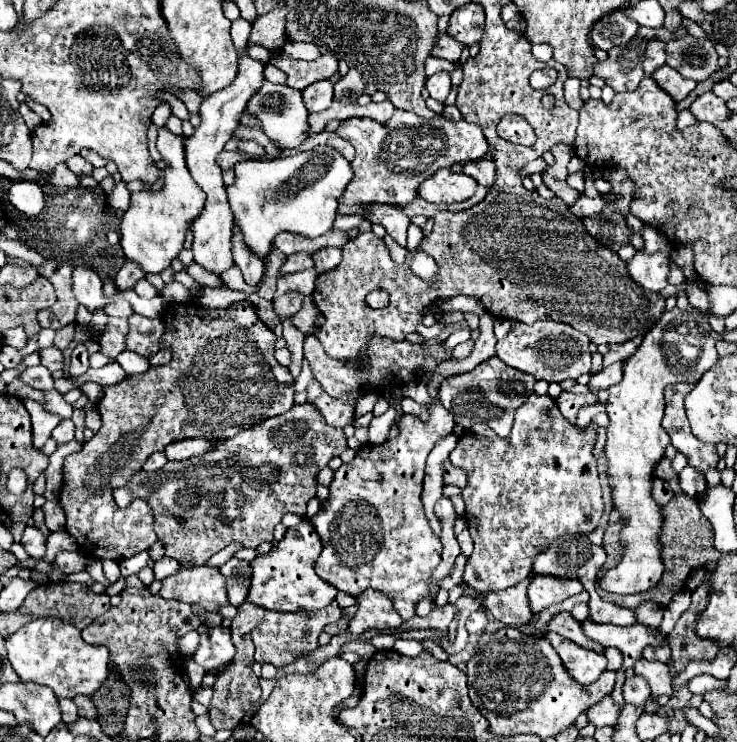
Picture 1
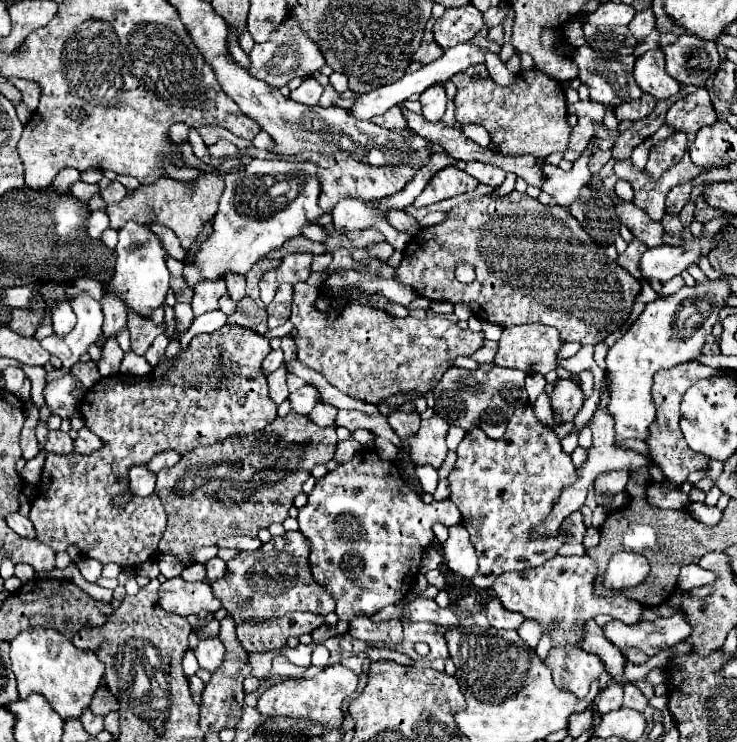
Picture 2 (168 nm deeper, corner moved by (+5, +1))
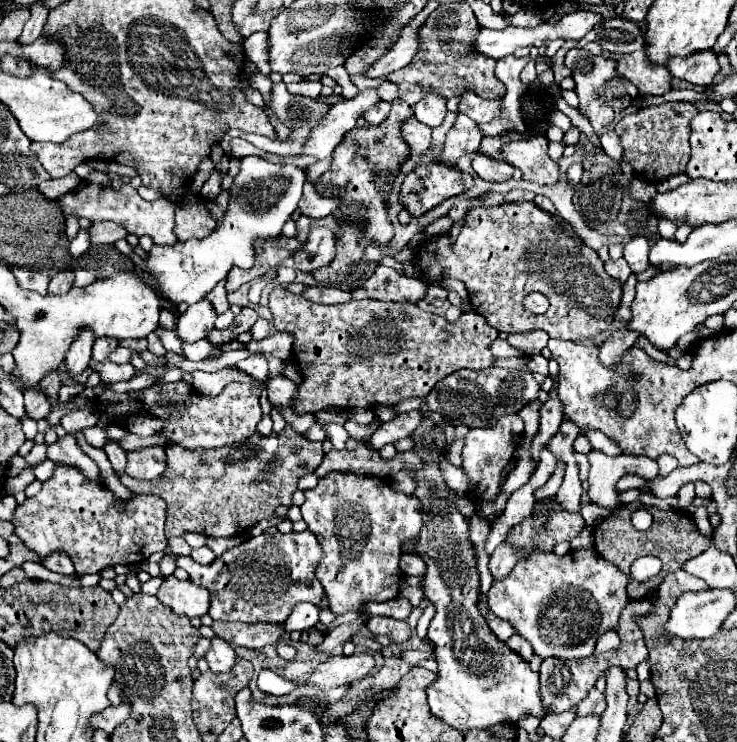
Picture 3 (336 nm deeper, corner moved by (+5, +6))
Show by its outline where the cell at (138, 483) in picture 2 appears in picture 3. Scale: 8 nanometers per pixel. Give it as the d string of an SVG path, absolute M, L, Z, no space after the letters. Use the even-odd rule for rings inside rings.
M112 440L104 446L104 452L106 452L110 464L118 470L118 474L124 474L124 468L126 468L126 452L116 442L112 442Z

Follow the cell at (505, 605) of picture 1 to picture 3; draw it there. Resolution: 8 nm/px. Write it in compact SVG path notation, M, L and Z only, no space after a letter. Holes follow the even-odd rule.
M492 612L486 616L486 622L488 622L488 626L490 626L490 630L498 636L498 640L502 640L502 642L506 642L512 634L514 634L514 630L512 630L512 624L508 624L506 620L500 620L498 616L494 616Z

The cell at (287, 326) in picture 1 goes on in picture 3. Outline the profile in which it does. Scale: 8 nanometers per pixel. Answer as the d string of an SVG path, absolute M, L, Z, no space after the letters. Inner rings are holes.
M262 402L262 406L266 406L266 408L262 408L264 412L262 412L262 420L258 424L258 434L260 436L270 436L272 434L272 420L270 420L272 406L270 406L270 402Z

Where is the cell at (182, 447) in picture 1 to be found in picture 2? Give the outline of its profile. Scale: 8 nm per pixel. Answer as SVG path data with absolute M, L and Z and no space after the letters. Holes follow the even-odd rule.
M166 449L166 451L156 453L156 457L150 459L148 469L154 471L154 473L158 473L164 467L174 467L178 461L180 461L180 453L174 453L174 449Z

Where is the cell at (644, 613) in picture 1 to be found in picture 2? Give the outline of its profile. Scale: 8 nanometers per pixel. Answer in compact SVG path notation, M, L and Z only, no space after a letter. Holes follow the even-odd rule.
M556 555L536 569L502 573L500 579L494 581L492 589L506 609L518 611L528 619L536 619L538 623L544 625L544 629L548 629L550 621L558 621L558 633L552 637L554 645L560 645L560 643L576 645L580 639L580 627L586 621L590 621L592 617L596 617L598 613L606 613L612 619L624 621L628 625L642 621L644 607L640 603L630 601L620 593L610 595L610 597L594 595L596 573L598 573L598 567L588 555L584 555L584 557Z

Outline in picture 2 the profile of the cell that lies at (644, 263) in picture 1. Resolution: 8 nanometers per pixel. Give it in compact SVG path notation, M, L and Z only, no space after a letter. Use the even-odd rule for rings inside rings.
M696 237L684 247L672 247L672 245L652 247L640 257L642 279L668 281L674 275L680 275L690 263L696 263L698 255L708 255L712 247L714 247L712 237Z

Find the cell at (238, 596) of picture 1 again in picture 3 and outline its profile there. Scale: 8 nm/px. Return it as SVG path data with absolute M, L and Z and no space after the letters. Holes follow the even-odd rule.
M202 546L202 548L194 548L194 550L190 552L190 558L196 560L198 564L210 564L216 556L214 556L214 552L212 552L208 546Z

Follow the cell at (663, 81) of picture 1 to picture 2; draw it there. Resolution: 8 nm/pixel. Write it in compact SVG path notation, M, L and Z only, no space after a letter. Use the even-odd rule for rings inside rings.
M662 49L646 51L642 57L636 59L634 79L644 93L654 95L656 99L668 99L680 91L680 83L664 71Z

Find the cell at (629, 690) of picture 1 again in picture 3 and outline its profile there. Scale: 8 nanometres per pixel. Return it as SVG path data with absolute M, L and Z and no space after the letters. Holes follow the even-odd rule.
M596 688L590 690L590 694L586 696L586 700L582 700L578 706L576 706L576 716L588 716L588 714L596 714L600 716L606 708L606 698L602 692L598 692Z

